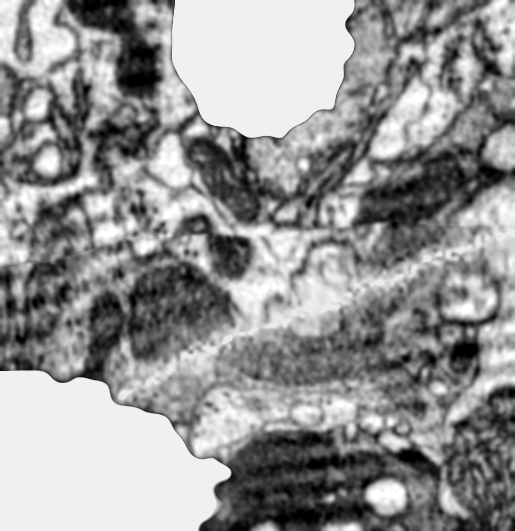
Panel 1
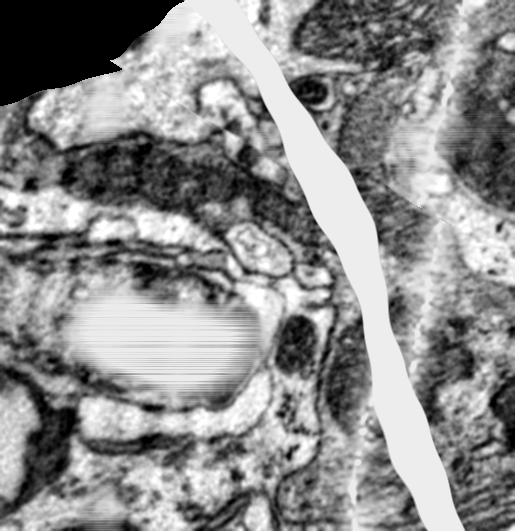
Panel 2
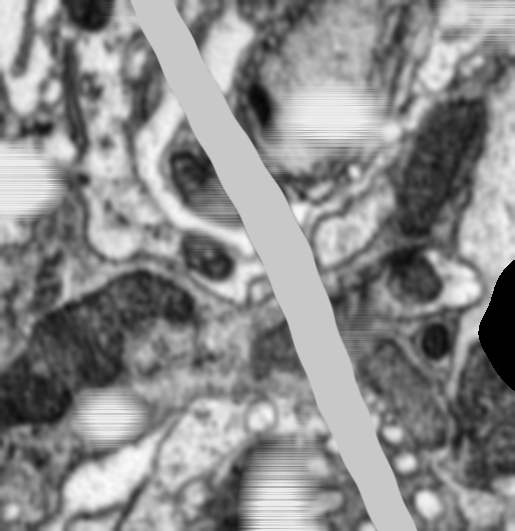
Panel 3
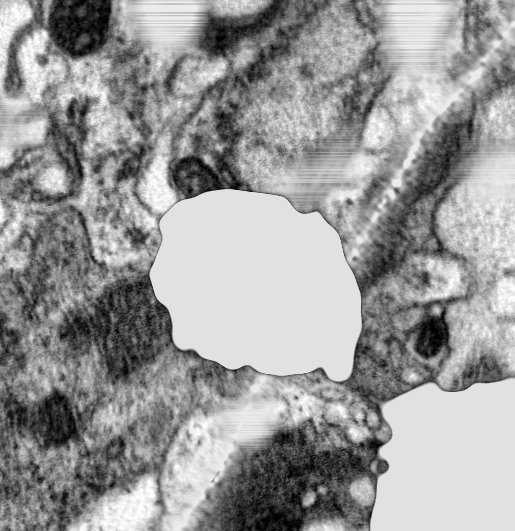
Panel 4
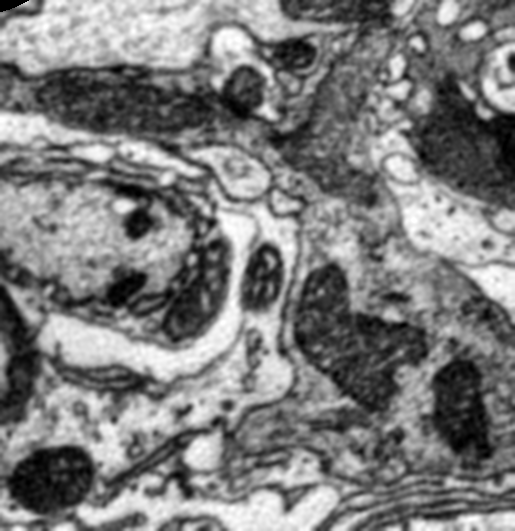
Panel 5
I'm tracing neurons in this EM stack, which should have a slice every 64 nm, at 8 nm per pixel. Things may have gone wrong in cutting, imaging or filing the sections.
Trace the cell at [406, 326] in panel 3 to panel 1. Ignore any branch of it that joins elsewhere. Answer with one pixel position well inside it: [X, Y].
[450, 333]

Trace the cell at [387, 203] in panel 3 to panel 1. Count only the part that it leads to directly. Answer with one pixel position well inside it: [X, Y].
[330, 269]

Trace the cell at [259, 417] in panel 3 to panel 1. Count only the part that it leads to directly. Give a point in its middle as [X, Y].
[306, 415]

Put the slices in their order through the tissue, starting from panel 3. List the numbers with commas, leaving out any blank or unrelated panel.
3, 5, 2, 4, 1

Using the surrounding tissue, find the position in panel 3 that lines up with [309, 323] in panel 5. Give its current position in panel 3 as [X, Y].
[157, 289]

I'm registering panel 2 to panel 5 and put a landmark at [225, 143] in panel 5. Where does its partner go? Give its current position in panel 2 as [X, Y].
[238, 218]

